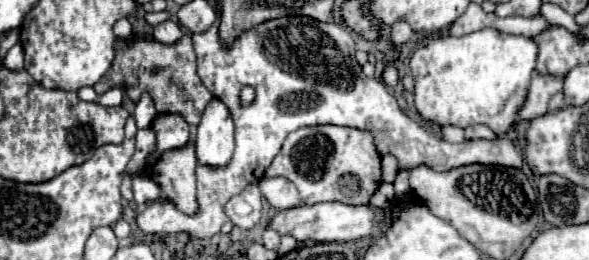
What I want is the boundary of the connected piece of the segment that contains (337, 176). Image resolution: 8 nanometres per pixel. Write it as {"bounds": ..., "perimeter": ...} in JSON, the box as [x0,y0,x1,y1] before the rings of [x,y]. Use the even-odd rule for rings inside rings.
{"bounds":[266,126,382,204],"perimeter":[[[310,126],[300,128],[282,144],[280,154],[274,158],[266,176],[286,176],[300,192],[304,204],[318,202],[344,202],[368,204],[370,196],[382,184],[380,154],[374,148],[372,134],[348,126]]]}

